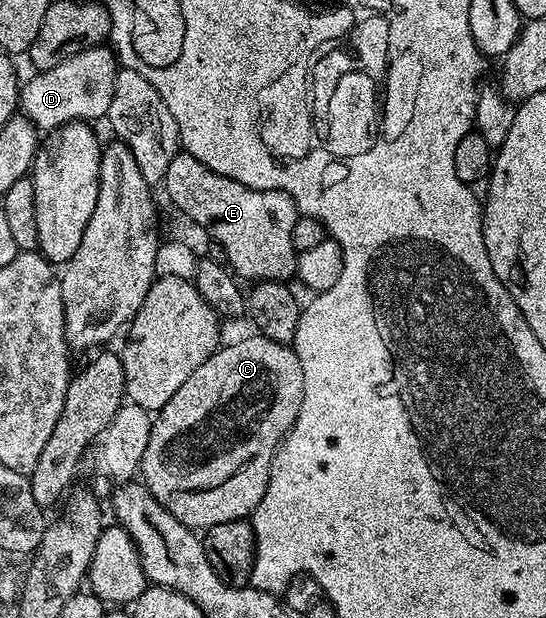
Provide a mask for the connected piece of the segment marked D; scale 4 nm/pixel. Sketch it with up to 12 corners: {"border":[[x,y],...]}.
{"border":[[87,48],[20,86],[41,131],[102,120],[118,58]]}

